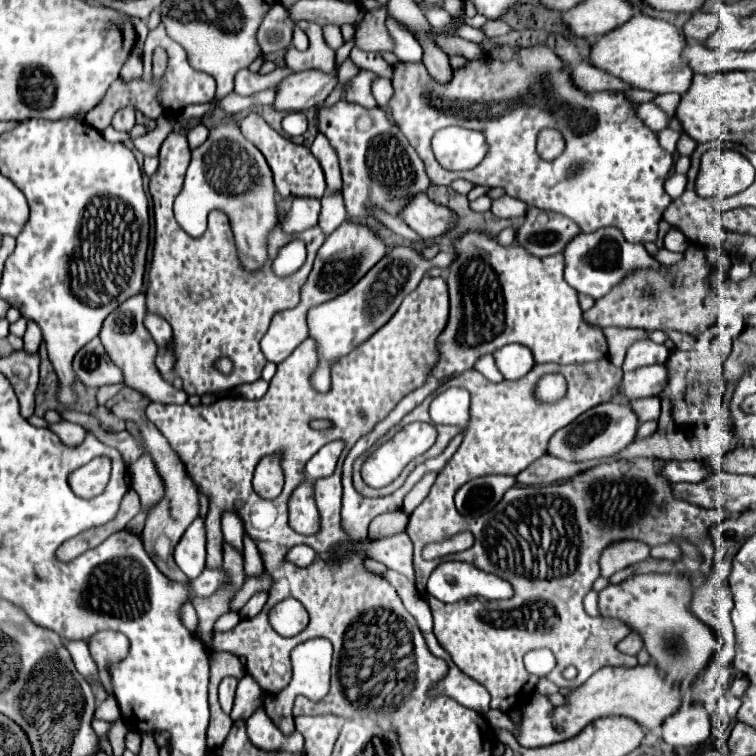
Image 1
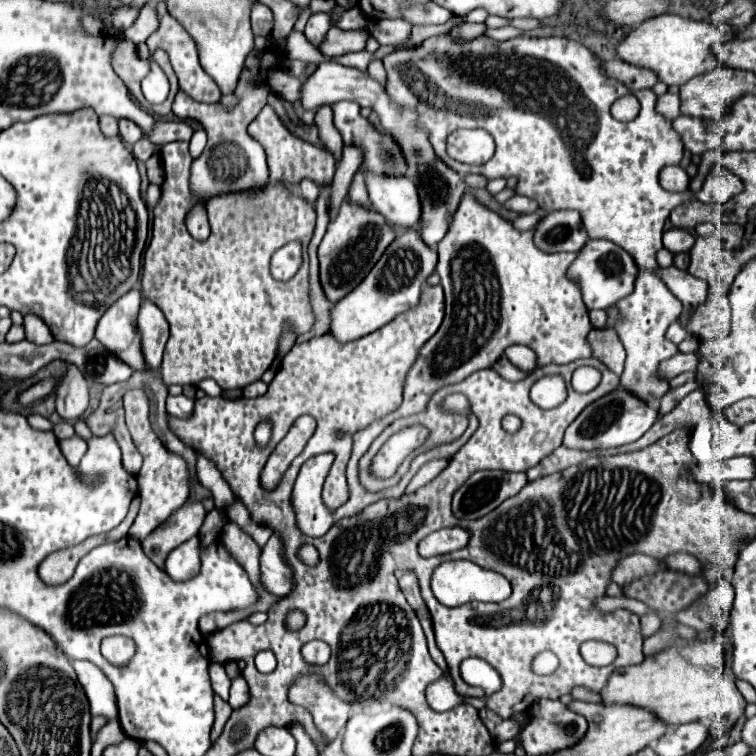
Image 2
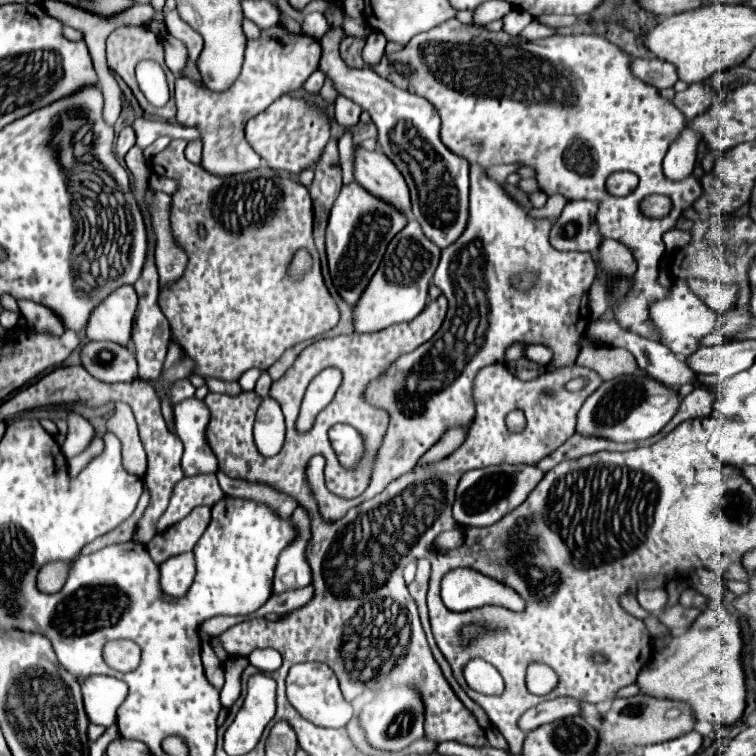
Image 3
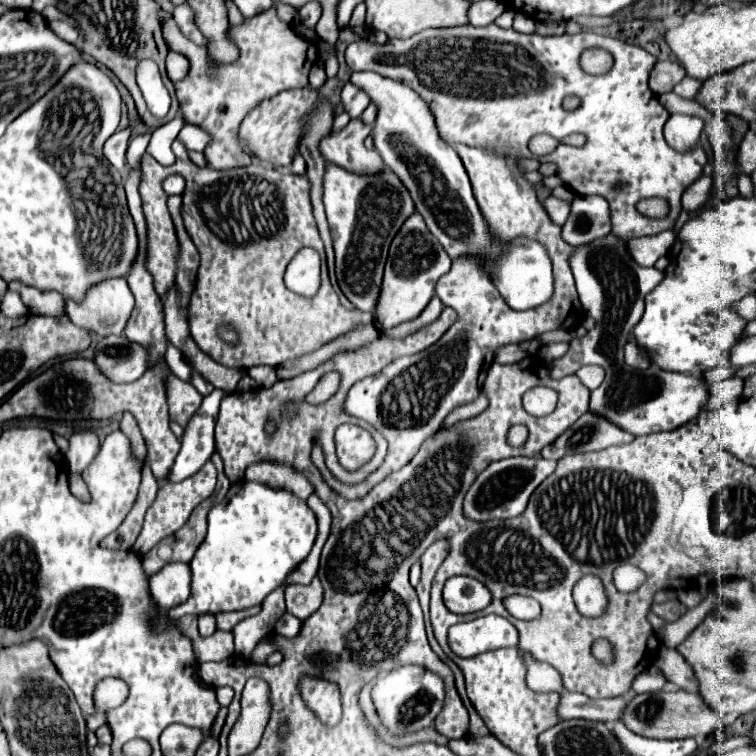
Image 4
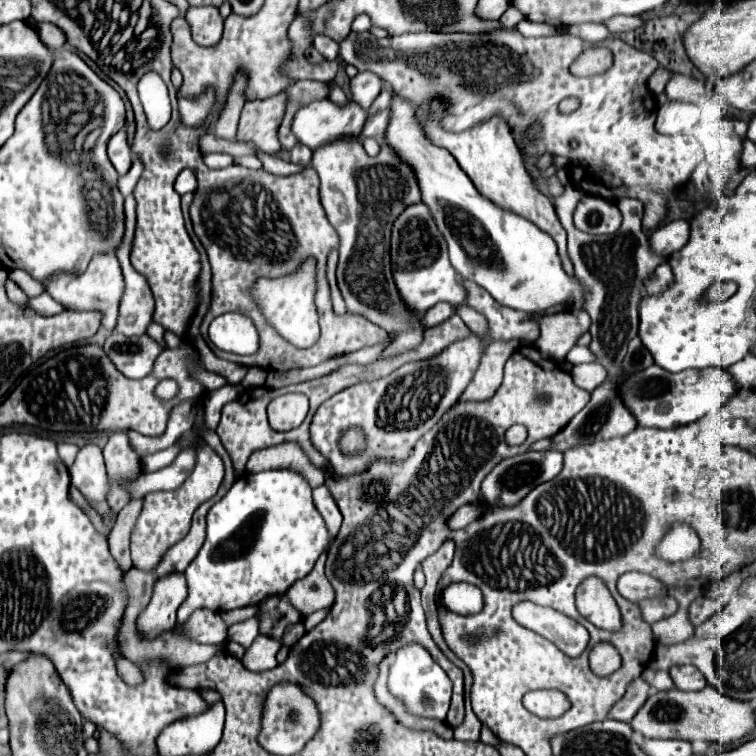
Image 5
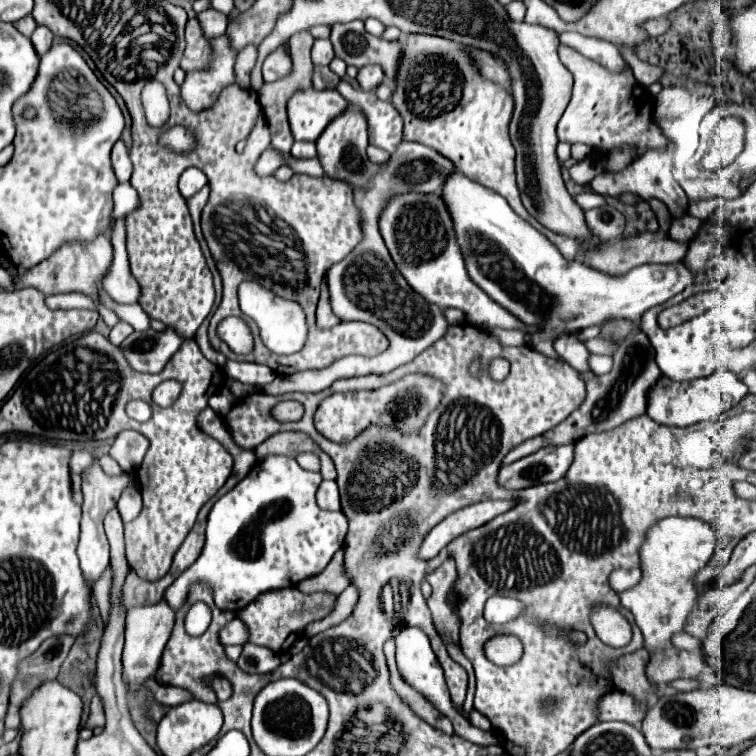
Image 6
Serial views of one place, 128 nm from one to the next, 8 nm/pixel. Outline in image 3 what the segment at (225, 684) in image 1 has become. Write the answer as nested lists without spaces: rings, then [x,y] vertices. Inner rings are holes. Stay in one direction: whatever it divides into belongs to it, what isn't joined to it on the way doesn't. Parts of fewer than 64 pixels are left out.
[[[210,642],[202,644],[202,662],[204,662],[204,670],[206,670],[208,682],[214,688],[222,690],[222,686],[224,686],[224,666],[222,666],[220,658],[214,654]]]

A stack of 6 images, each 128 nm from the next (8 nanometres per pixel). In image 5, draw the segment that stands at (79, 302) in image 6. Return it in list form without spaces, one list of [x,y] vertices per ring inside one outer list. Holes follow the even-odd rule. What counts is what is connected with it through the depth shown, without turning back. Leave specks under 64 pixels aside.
[[[42,294],[38,298],[32,298],[28,302],[28,306],[34,308],[42,316],[54,316],[54,314],[60,314],[62,312],[62,306],[50,294]]]

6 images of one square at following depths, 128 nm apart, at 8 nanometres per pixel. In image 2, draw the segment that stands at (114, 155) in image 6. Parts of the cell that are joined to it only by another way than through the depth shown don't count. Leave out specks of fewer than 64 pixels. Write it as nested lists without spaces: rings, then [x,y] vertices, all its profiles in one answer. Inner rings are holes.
[[[120,118],[118,120],[118,126],[120,126],[120,138],[122,138],[122,142],[126,146],[132,146],[134,142],[138,142],[142,138],[142,130],[132,120]]]

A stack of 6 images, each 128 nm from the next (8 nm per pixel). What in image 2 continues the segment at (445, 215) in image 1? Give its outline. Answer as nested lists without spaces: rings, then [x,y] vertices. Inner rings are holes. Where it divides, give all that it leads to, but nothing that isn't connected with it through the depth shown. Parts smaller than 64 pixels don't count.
[[[366,174],[366,186],[374,208],[388,220],[390,226],[412,228],[420,222],[422,208],[412,180]]]

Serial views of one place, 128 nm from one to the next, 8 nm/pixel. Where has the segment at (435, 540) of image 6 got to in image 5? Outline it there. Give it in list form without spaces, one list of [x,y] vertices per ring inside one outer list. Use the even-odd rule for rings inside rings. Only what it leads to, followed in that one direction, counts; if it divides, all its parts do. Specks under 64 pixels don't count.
[[[462,506],[462,508],[458,508],[458,510],[456,510],[456,514],[454,514],[454,516],[450,516],[448,526],[450,526],[452,530],[464,528],[468,522],[476,520],[480,514],[482,514],[482,512],[480,512],[480,506]]]

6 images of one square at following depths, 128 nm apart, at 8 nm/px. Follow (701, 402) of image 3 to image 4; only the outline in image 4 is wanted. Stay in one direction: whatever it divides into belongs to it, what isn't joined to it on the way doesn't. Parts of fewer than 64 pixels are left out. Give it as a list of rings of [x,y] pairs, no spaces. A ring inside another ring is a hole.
[[[728,378],[724,382],[718,382],[718,384],[712,384],[710,386],[710,400],[708,404],[704,406],[704,410],[716,410],[716,408],[722,408],[724,404],[730,404],[730,402],[736,402],[740,398],[740,392],[742,392],[742,380],[740,378]]]

